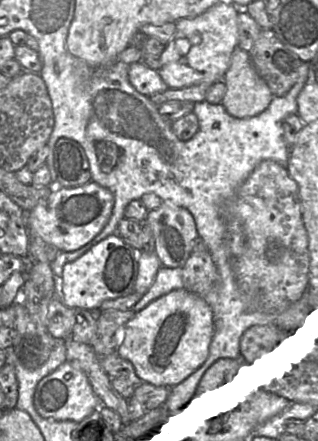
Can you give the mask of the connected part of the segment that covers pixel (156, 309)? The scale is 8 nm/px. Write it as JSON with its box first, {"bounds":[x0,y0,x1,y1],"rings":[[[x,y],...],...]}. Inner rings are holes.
{"bounds":[116,289,215,388],"rings":[[[180,289],[157,299],[129,320],[125,329],[119,329],[116,339],[120,347],[116,352],[121,358],[132,363],[137,376],[143,383],[155,387],[172,388],[185,381],[205,363],[210,354],[214,335],[215,325],[211,307],[200,295]]]}

